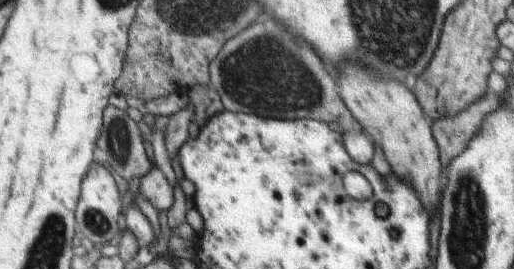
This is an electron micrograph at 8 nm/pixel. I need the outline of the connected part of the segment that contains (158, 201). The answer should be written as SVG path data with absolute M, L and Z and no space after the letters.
M151 169L139 179L138 191L156 211L168 211L172 205L172 187L158 169Z

